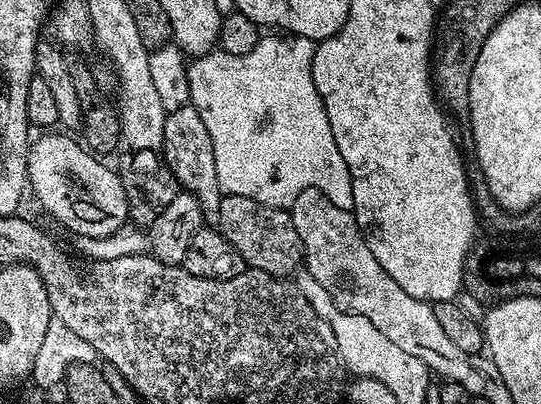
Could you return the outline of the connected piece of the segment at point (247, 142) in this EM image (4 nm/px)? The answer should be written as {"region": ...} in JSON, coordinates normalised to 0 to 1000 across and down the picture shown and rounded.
{"region":[[[503,79],[482,92],[470,119],[453,134],[418,134],[386,129],[370,141],[357,141],[348,153],[348,205],[351,208],[351,260],[373,287],[373,307],[381,307],[381,327],[388,327],[388,356],[396,356],[396,416],[403,416],[403,455],[409,483],[462,485],[462,495],[477,495],[477,505],[492,505],[499,515],[532,520],[566,465],[588,465],[610,495],[610,505],[625,505],[625,515],[651,520],[654,505],[654,465],[647,446],[647,416],[640,416],[640,396],[632,396],[632,376],[625,376],[625,356],[617,356],[617,327],[610,317],[610,297],[603,297],[603,267],[595,257],[595,238],[588,238],[588,218],[580,218],[577,161],[586,106],[569,94],[555,94],[547,84]]]}

